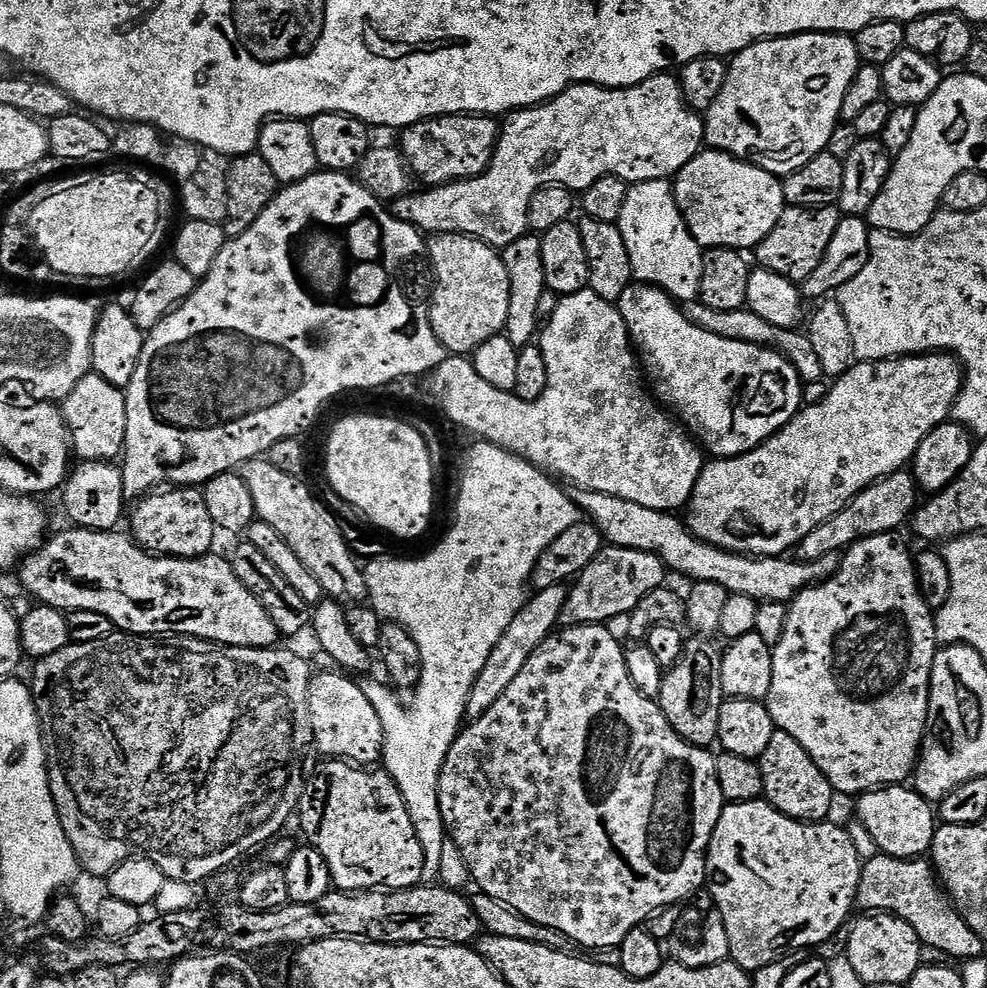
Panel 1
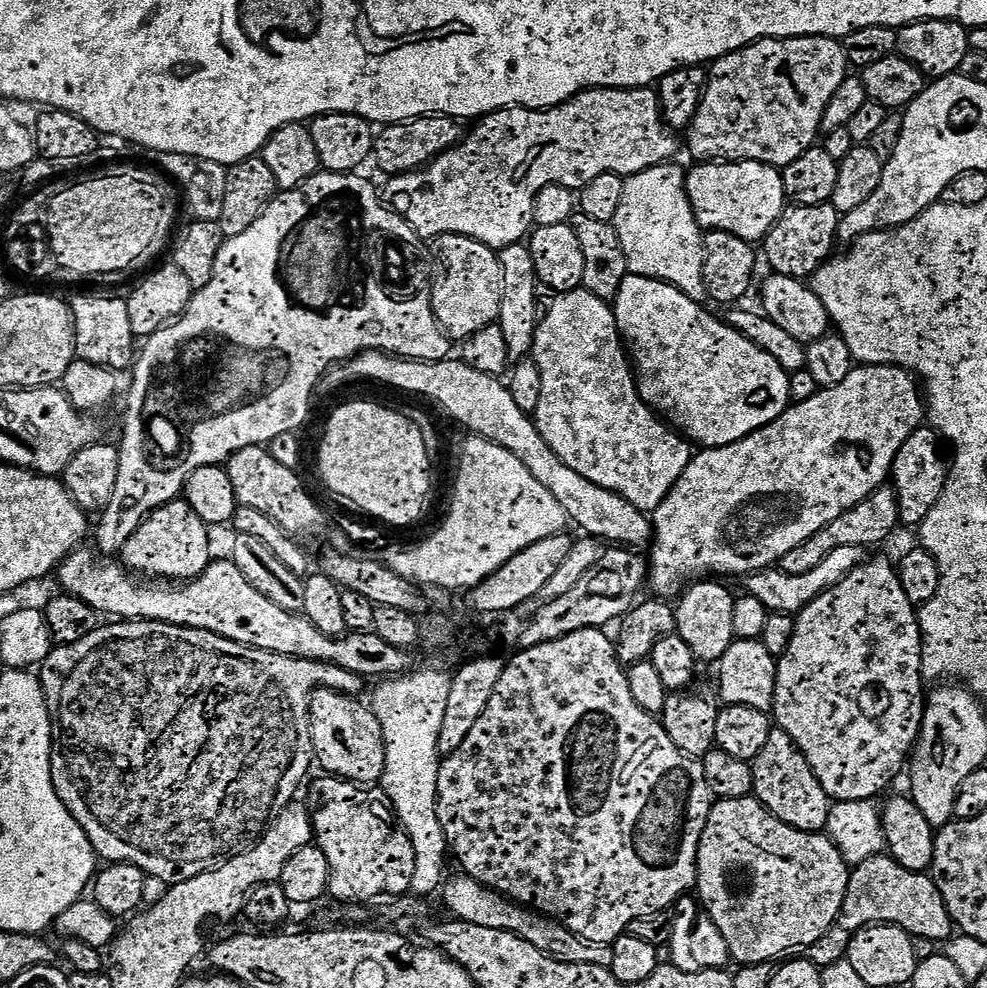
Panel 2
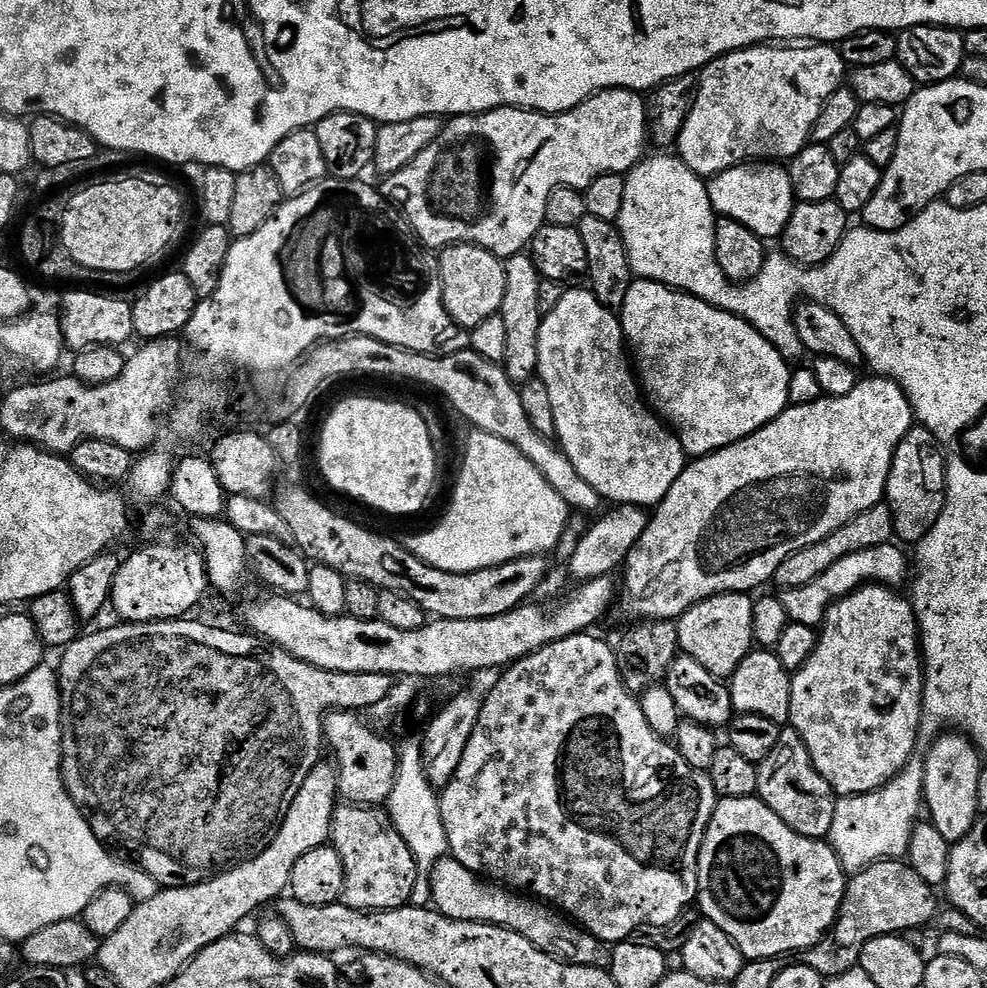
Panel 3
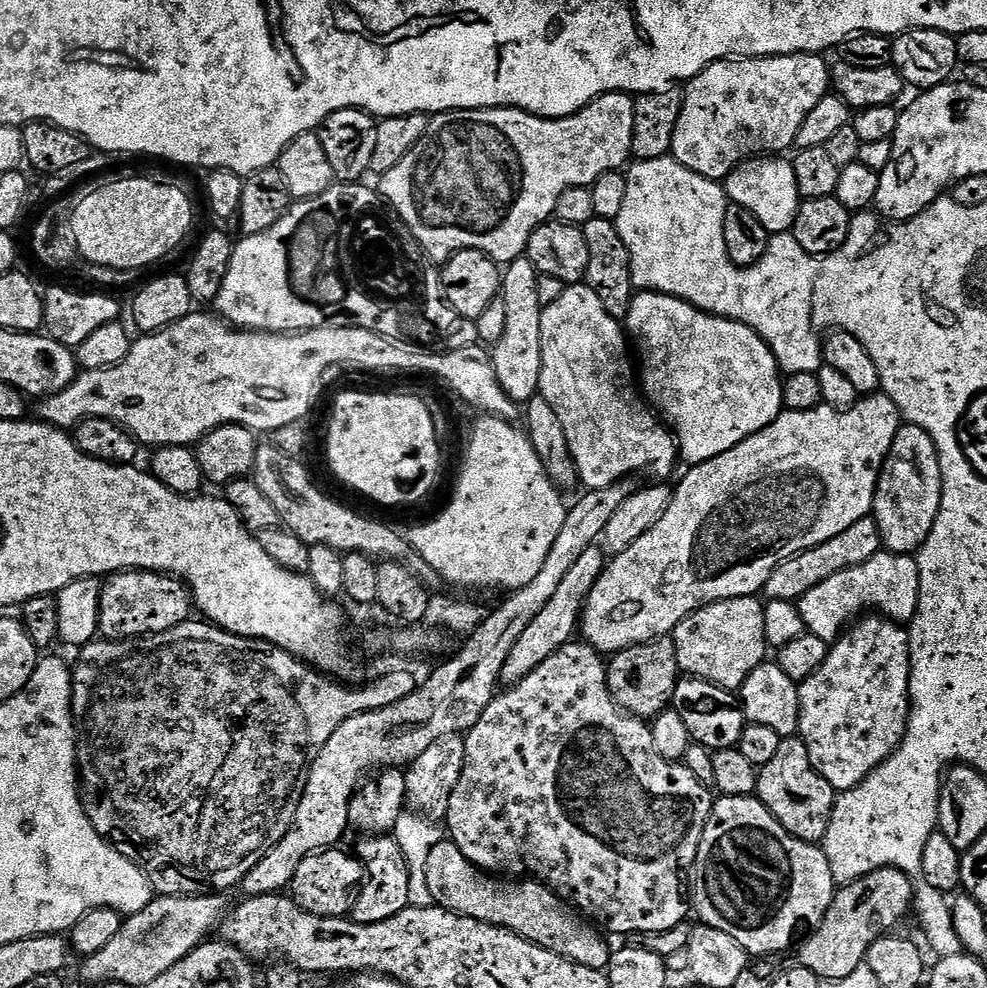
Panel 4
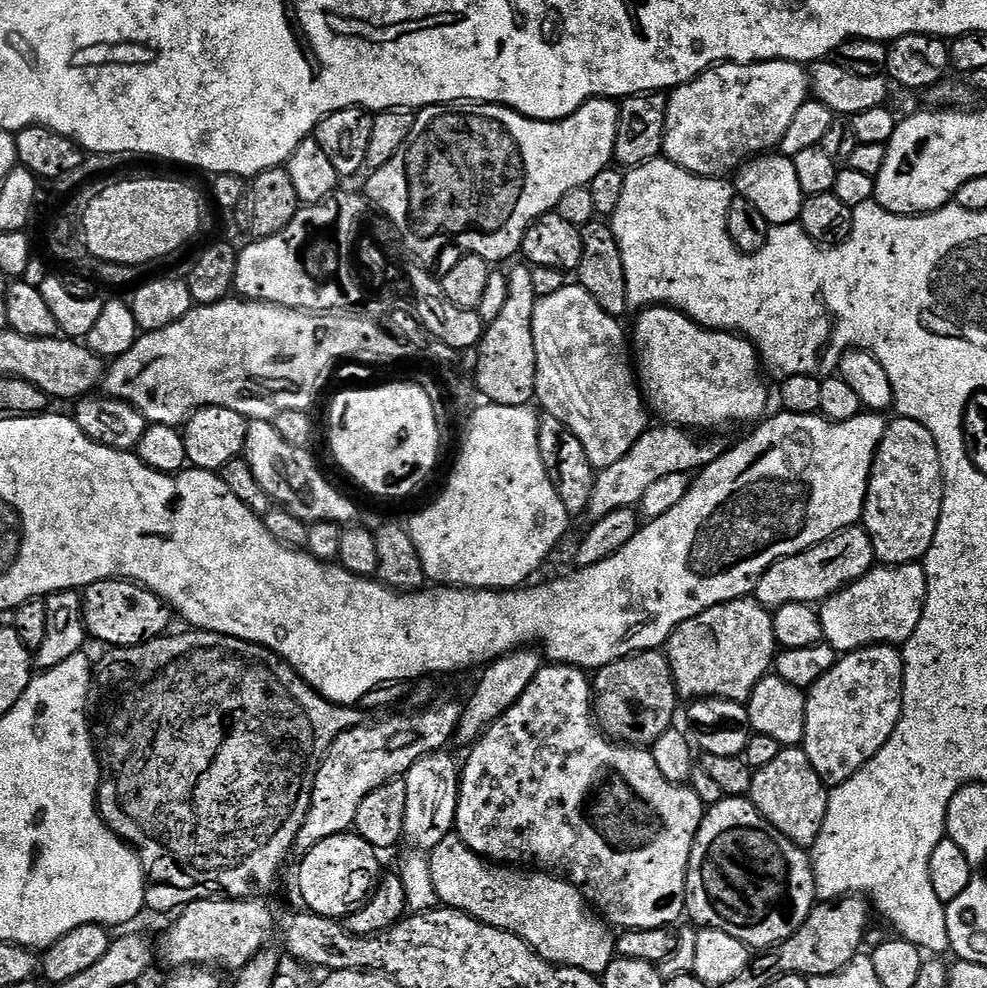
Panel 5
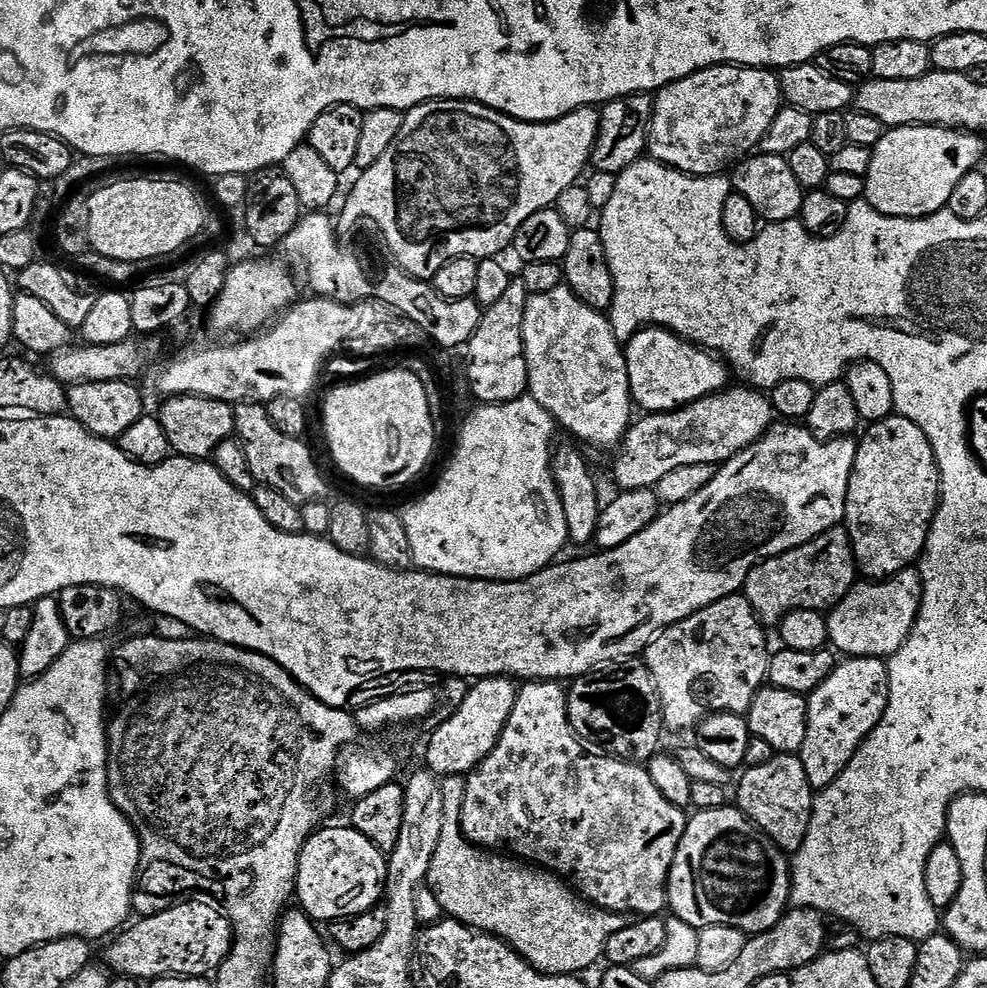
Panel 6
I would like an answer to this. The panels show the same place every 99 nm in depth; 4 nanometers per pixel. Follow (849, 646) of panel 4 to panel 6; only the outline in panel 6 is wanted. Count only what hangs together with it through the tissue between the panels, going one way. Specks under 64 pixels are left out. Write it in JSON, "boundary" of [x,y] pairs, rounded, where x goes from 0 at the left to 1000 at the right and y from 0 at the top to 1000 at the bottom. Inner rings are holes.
{"boundary":[[[891,664],[855,666],[818,705],[817,747],[810,759],[811,770],[824,800],[844,794],[875,748],[892,734],[900,716],[900,674]]]}

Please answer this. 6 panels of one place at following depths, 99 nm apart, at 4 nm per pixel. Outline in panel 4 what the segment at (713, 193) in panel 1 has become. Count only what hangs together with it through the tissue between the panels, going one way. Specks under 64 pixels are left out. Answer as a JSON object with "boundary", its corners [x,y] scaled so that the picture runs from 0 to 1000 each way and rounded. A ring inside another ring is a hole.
{"boundary":[[[759,160],[751,164],[733,183],[735,195],[743,206],[756,209],[779,237],[797,235],[806,224],[813,201],[810,196],[805,168],[798,160]]]}

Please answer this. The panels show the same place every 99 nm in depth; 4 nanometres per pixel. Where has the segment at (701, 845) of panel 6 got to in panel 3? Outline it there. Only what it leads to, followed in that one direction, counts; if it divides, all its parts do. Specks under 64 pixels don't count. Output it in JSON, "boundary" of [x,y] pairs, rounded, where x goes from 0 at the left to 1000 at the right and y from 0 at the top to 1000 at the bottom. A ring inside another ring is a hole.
{"boundary":[[[769,805],[757,806],[756,808],[733,808],[726,813],[723,824],[719,828],[717,838],[713,842],[713,851],[709,857],[709,867],[707,868],[707,919],[710,919],[712,930],[723,933],[727,941],[732,941],[738,948],[746,954],[748,962],[754,967],[755,973],[759,972],[784,972],[794,970],[797,964],[807,964],[814,966],[830,955],[842,944],[843,937],[847,933],[847,926],[851,923],[851,914],[855,908],[857,898],[857,884],[854,874],[847,866],[847,861],[843,858],[842,853],[835,850],[822,850],[796,836],[780,816],[772,813]]]}

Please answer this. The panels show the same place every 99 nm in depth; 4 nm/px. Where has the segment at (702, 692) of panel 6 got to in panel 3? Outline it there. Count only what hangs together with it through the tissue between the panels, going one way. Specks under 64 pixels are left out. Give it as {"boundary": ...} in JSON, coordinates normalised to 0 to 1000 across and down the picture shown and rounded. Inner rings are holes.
{"boundary":[[[737,599],[730,603],[721,603],[699,617],[695,617],[685,632],[689,647],[688,659],[692,663],[703,666],[703,670],[711,670],[711,674],[715,674],[719,682],[740,686],[748,678],[752,666],[756,666],[764,656],[763,610],[761,602],[752,599]]]}

